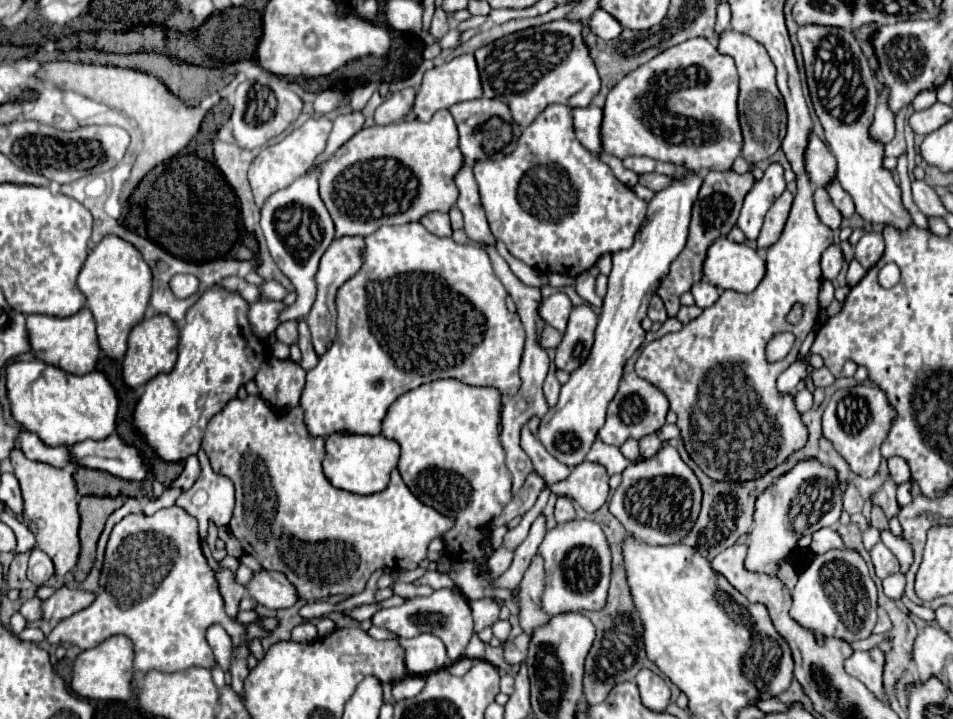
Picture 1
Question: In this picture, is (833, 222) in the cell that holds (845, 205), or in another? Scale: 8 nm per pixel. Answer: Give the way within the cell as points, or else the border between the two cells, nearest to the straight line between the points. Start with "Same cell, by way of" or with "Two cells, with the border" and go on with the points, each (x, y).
Two cells, with the border (826, 187), (827, 192), (831, 197), (833, 206), (835, 206), (835, 208), (837, 208), (837, 210), (841, 212), (844, 219)

